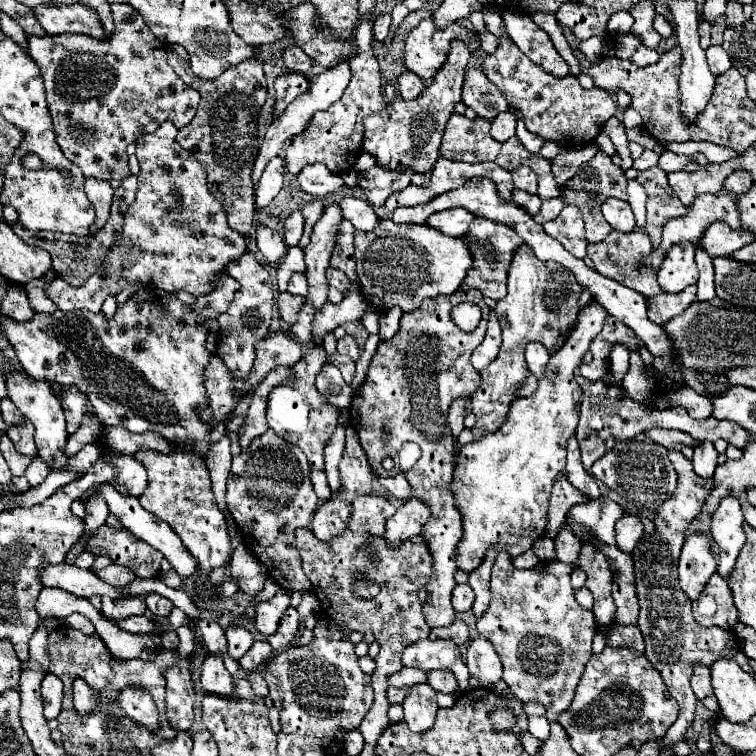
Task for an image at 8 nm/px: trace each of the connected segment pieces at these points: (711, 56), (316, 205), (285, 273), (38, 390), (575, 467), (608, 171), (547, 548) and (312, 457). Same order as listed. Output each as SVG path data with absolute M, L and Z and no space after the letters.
M720 45L708 47L708 49L706 49L706 57L708 57L710 71L712 71L714 75L720 75L720 73L724 73L724 71L728 71L728 69L732 67L728 53L726 53Z
M318 199L318 201L312 201L312 203L304 205L302 209L304 209L306 225L304 225L304 235L302 235L302 239L300 239L300 245L302 245L302 247L306 247L306 245L308 245L308 241L310 241L310 233L312 233L312 227L314 227L314 225L316 225L316 221L322 217L324 205L322 205L322 203L320 203L320 199Z
M294 245L292 249L288 249L284 261L278 267L278 290L284 292L287 290L288 283L292 273L306 271L306 263L304 263L304 249L300 245Z
M12 373L12 377L6 377L6 385L8 385L8 397L12 399L12 403L20 409L20 413L24 415L26 421L30 421L36 429L34 433L34 441L38 447L38 457L50 467L50 471L62 471L68 465L68 455L64 453L64 447L68 443L68 431L66 431L66 419L64 419L64 411L60 401L56 401L56 397L52 397L52 389L48 389L48 385L40 385L38 381L26 377L20 377L20 373Z
M572 437L572 441L568 441L566 477L568 477L568 481L570 481L580 493L584 493L588 499L598 499L598 497L600 497L600 489L598 489L598 485L596 485L596 479L582 467L580 449L578 449L576 437Z
M598 151L588 163L584 163L580 167L580 173L576 173L576 177L572 177L564 189L562 189L562 201L564 203L572 203L580 209L582 217L584 217L584 223L586 223L586 239L590 243L594 241L602 241L610 231L612 227L604 221L602 217L602 203L610 197L616 197L616 199L628 199L628 193L626 193L626 177L624 177L624 171L612 163L612 159L604 153L604 151Z
M540 537L534 541L532 545L532 553L536 557L540 557L542 561L544 559L556 559L556 551L554 551L554 541L550 537Z
M322 347L310 349L304 353L304 357L292 367L292 371L296 373L296 379L290 381L288 385L280 385L276 389L272 389L270 397L268 397L268 425L270 429L274 429L280 437L284 437L288 443L298 445L310 463L310 479L312 485L316 489L316 495L322 501L330 499L330 487L326 481L326 471L324 471L324 447L328 443L328 439L332 439L336 427L338 427L338 409L328 405L328 401L324 401L324 397L318 393L314 381L316 375L320 373L320 367L326 363L326 353Z

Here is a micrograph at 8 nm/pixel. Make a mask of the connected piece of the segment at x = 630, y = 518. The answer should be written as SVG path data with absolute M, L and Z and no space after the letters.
M624 515L616 523L616 545L624 551L634 551L640 545L644 525L636 515Z

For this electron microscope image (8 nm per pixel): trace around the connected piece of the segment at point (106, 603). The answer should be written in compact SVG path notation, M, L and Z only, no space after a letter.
M102 597L102 613L104 613L104 617L108 617L114 623L124 621L130 615L142 615L144 609L146 609L146 605L140 597L124 597L124 599Z

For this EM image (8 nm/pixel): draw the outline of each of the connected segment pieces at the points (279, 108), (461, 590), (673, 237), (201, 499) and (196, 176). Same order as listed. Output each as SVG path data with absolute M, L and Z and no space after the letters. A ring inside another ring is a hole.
M284 73L276 77L274 89L276 89L276 105L274 105L274 117L280 117L288 103L292 103L298 95L308 93L308 79L302 73Z
M456 585L452 591L452 607L456 611L468 611L474 603L474 591L470 585Z
M706 193L706 195L700 195L692 201L692 205L688 207L686 215L682 217L674 217L670 219L666 225L664 225L664 233L662 233L662 243L658 247L654 247L650 251L650 255L644 257L644 267L646 269L652 269L652 271L658 271L666 253L670 251L672 245L678 245L682 241L692 241L696 243L700 239L700 235L704 235L704 231L708 229L708 225L712 225L714 221L726 221L732 229L738 229L738 217L740 217L740 209L738 209L738 199L730 193L718 193L718 195L712 195L712 193Z
M140 449L132 457L140 461L148 471L148 487L140 495L142 507L154 513L158 519L166 521L198 563L198 569L196 569L198 579L194 581L192 601L200 601L208 591L206 579L212 573L212 569L224 567L232 559L228 525L224 515L216 507L206 463L194 453L182 451L182 449L174 449L170 453Z
M164 121L154 133L142 135L136 141L140 187L136 191L136 201L124 213L120 241L108 247L102 259L104 263L100 269L104 275L94 273L80 287L72 287L60 277L50 283L48 297L62 311L88 309L100 313L106 297L116 297L128 285L164 291L184 289L200 297L212 291L212 277L218 271L246 253L246 239L228 227L224 207L208 193L202 165L190 151L180 149L176 133L178 129L172 121ZM174 189L182 195L180 207L172 199Z

